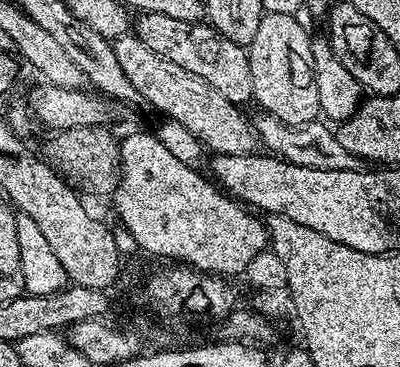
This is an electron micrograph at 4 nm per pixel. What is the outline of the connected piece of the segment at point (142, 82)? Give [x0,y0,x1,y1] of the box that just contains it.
[113,34,259,154]

